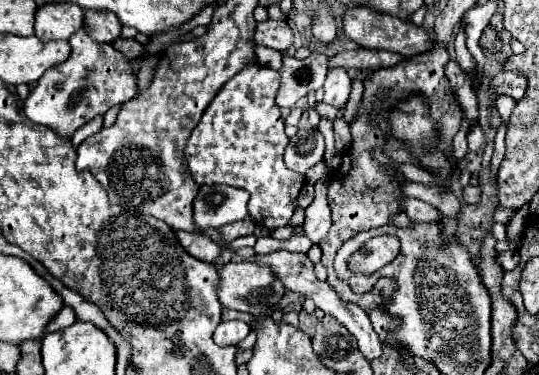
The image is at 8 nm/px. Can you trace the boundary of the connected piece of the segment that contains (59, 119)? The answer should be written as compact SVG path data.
M85 30L73 34L73 38L69 38L69 44L69 58L49 68L23 104L23 112L31 122L53 128L61 138L67 138L67 134L73 134L85 122L93 120L99 114L103 116L111 106L133 98L133 94L137 92L137 80L129 70L127 58L121 56L111 44L91 40Z

